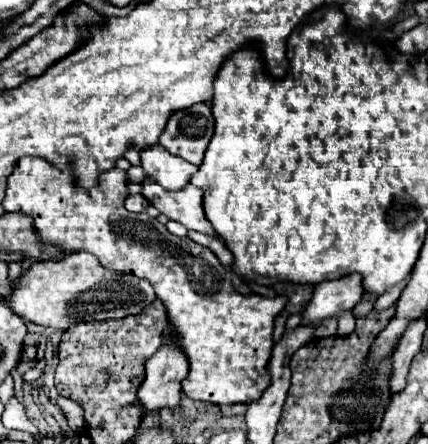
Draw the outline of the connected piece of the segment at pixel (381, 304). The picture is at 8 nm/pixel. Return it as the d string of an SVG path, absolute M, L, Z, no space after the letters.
M407 280L401 282L401 284L397 284L397 288L391 288L391 292L385 292L385 296L379 296L379 298L375 300L373 310L375 310L375 312L383 312L383 310L391 308L391 306L397 302L397 298L399 298L401 290L405 288L405 284L407 284Z

